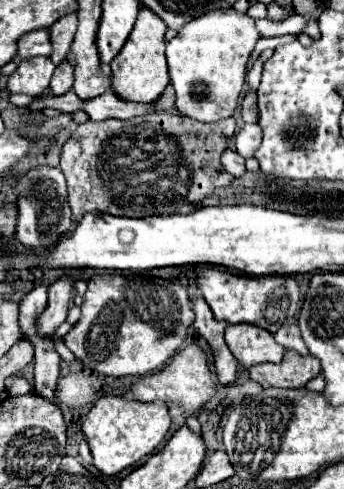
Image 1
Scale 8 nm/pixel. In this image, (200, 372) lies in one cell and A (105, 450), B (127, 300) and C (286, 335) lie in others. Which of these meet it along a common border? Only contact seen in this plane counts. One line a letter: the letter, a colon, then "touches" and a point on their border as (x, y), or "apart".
A: touches (152, 401)
B: touches (165, 364)
C: apart

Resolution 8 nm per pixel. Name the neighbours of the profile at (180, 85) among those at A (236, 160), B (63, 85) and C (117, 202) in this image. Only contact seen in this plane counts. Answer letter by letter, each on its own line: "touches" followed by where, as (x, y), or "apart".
A: apart
B: apart
C: touches (188, 115)

